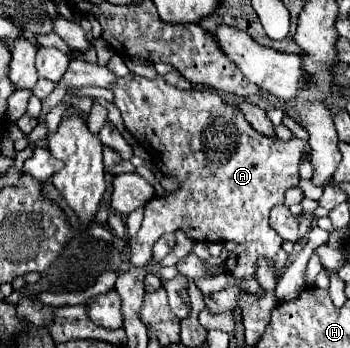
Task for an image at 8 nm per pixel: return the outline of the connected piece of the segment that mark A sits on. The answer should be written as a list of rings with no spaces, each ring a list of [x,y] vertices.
[[[129,74],[125,78],[119,78],[115,88],[111,90],[115,94],[115,106],[121,110],[121,116],[125,120],[125,128],[149,152],[149,156],[155,158],[157,170],[161,170],[163,174],[171,174],[181,182],[181,188],[177,192],[169,194],[165,200],[151,200],[145,206],[145,216],[139,232],[127,240],[129,262],[133,266],[147,264],[151,260],[151,248],[159,236],[183,230],[189,238],[199,242],[235,242],[237,248],[225,260],[225,268],[237,278],[255,276],[255,266],[259,258],[273,262],[273,266],[281,272],[289,256],[281,248],[283,239],[275,234],[275,230],[269,228],[269,210],[275,204],[283,202],[283,194],[287,188],[299,184],[299,164],[303,158],[309,158],[309,144],[299,138],[267,138],[265,134],[259,134],[243,118],[243,114],[237,108],[229,106],[219,94],[197,88],[191,92],[183,92],[175,86],[169,86],[163,76],[147,80],[143,76]]]

